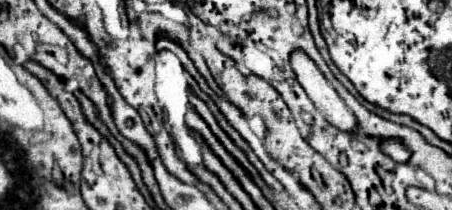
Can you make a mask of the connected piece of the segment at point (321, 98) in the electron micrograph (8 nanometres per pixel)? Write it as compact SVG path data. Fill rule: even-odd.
M302 50L292 52L290 60L292 60L292 70L296 72L300 86L306 90L308 98L314 102L318 112L338 130L354 132L356 116L350 112L350 108L344 104L344 100L336 94L336 90L324 78L324 74L318 70L318 66Z

